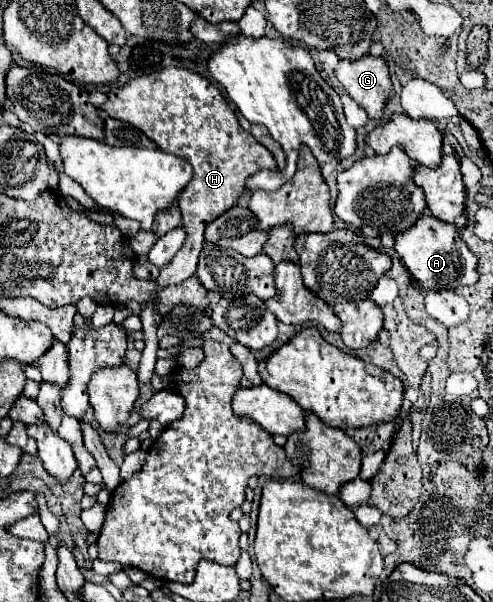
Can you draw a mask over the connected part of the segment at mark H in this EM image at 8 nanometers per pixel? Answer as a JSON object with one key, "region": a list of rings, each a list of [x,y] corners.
{"region":[[[167,68],[159,70],[159,74],[133,78],[123,88],[113,88],[101,108],[111,118],[125,120],[145,132],[163,152],[171,152],[193,166],[193,178],[187,184],[187,190],[177,198],[182,224],[189,236],[157,278],[161,286],[183,282],[197,270],[205,226],[239,202],[245,194],[245,180],[249,176],[259,170],[275,170],[275,158],[241,128],[221,92],[207,78],[185,68]]]}

